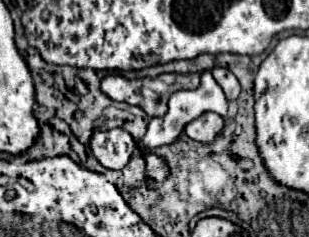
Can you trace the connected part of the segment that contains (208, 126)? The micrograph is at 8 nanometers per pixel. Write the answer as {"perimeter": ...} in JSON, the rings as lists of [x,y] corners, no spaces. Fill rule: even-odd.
{"perimeter":[[[203,113],[187,125],[187,135],[199,143],[211,143],[223,129],[223,119],[217,113]]]}

